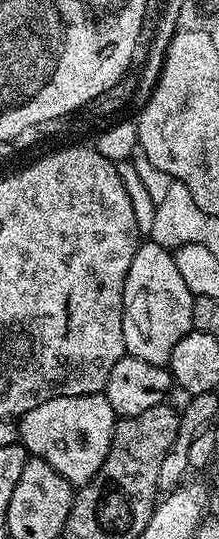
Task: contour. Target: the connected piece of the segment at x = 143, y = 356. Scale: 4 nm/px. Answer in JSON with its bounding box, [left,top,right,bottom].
[123,240,195,366]

